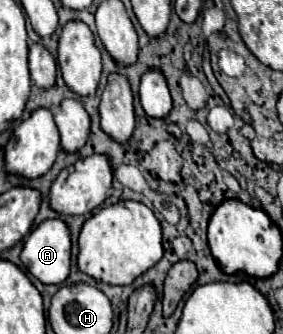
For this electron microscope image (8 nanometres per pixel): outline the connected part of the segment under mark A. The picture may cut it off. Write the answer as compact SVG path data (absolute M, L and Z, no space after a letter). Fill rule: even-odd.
M46 219L26 237L20 259L42 283L62 285L70 275L70 255L72 237L68 223Z

